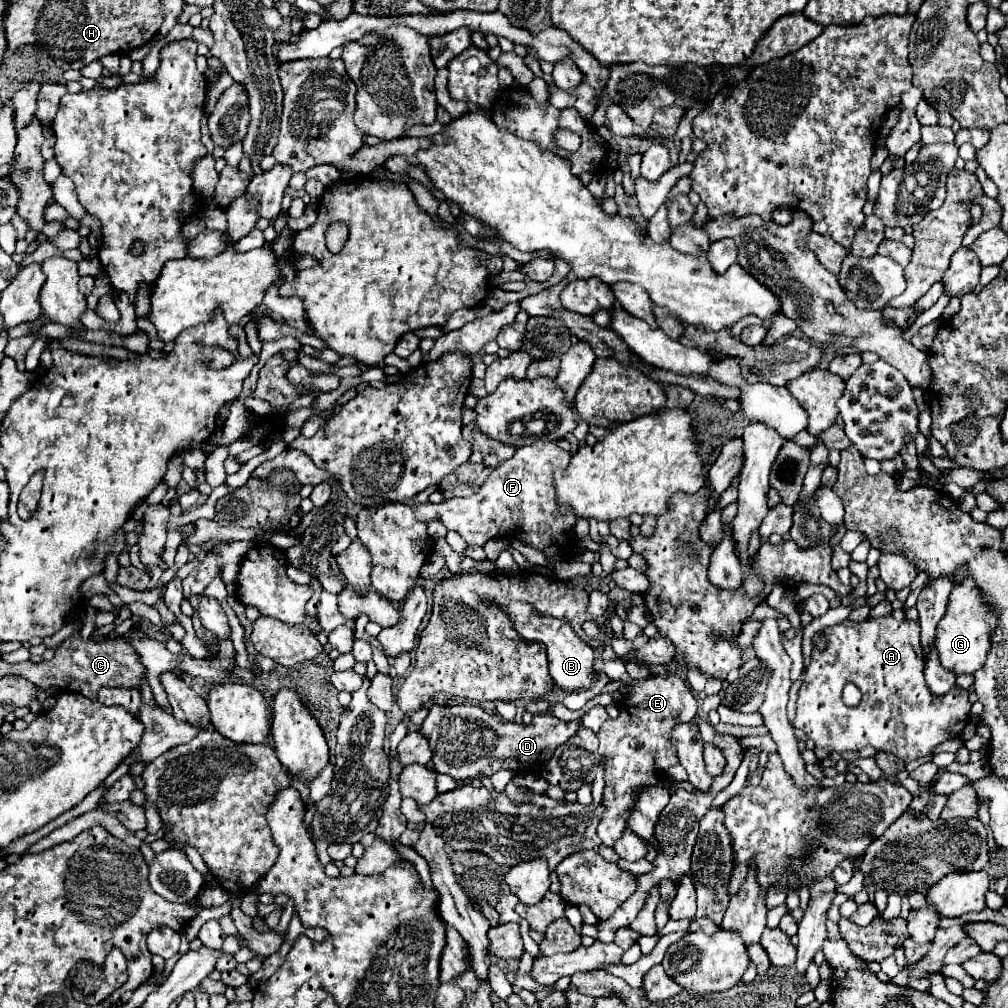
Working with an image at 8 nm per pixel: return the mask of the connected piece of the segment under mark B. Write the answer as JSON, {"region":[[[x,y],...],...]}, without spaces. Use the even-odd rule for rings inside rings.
{"region":[[[509,602],[507,606],[501,606],[501,610],[513,620],[513,628],[519,636],[525,640],[541,640],[547,646],[547,660],[549,660],[549,674],[555,680],[559,688],[565,688],[569,692],[579,688],[589,688],[595,674],[593,674],[593,648],[583,642],[571,628],[567,620],[541,616],[531,604],[525,602]]]}

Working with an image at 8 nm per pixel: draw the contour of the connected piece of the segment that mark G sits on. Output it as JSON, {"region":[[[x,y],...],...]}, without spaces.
{"region":[[[965,578],[963,582],[957,582],[949,594],[949,602],[947,602],[947,614],[939,620],[937,624],[937,652],[939,652],[939,660],[941,666],[961,674],[961,672],[969,672],[975,674],[975,670],[979,670],[985,662],[985,656],[989,652],[989,638],[995,630],[997,624],[997,610],[993,610],[981,596],[979,588],[975,586],[975,582],[971,578]]]}

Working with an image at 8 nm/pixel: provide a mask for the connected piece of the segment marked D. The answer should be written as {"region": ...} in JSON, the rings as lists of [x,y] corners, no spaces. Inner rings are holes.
{"region":[[[433,706],[425,718],[421,732],[429,738],[433,764],[439,774],[449,774],[455,780],[491,778],[499,770],[509,772],[539,772],[553,752],[575,736],[581,720],[561,722],[553,714],[537,714],[531,724],[503,722],[479,706]]]}

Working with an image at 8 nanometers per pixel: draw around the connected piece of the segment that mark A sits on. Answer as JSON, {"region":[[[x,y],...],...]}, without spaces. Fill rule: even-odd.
{"region":[[[893,616],[869,618],[861,624],[845,620],[837,626],[825,628],[823,634],[827,638],[827,648],[823,652],[813,650],[813,660],[805,672],[797,698],[797,714],[793,718],[793,728],[803,730],[815,742],[815,754],[819,760],[827,758],[833,750],[845,752],[873,746],[875,750],[895,754],[903,762],[911,762],[921,756],[929,756],[935,746],[961,734],[971,710],[969,692],[963,688],[953,688],[953,692],[947,692],[945,696],[929,692],[929,686],[923,678],[923,648],[919,642],[917,622],[899,622]],[[847,682],[853,682],[863,694],[861,704],[855,708],[845,706],[841,700],[841,692]]]}

